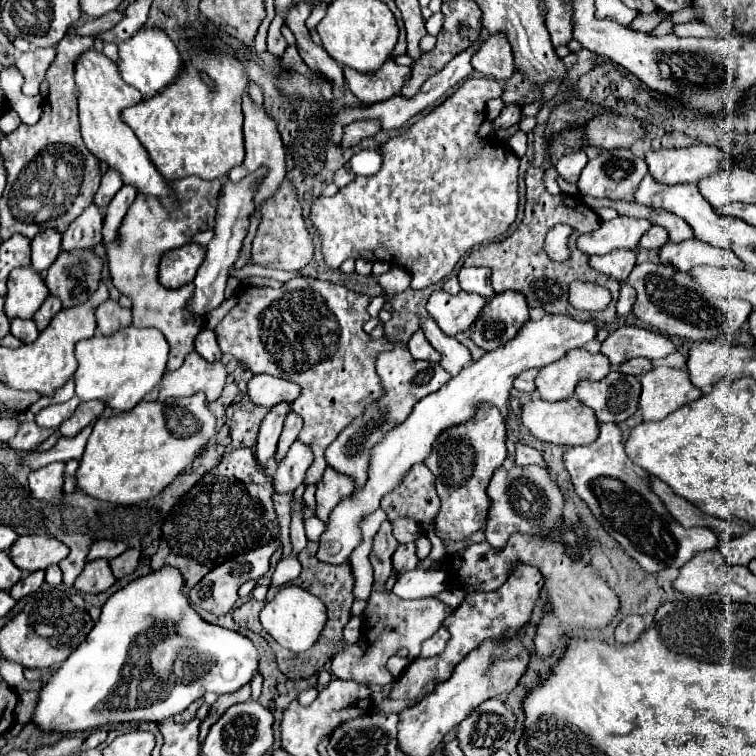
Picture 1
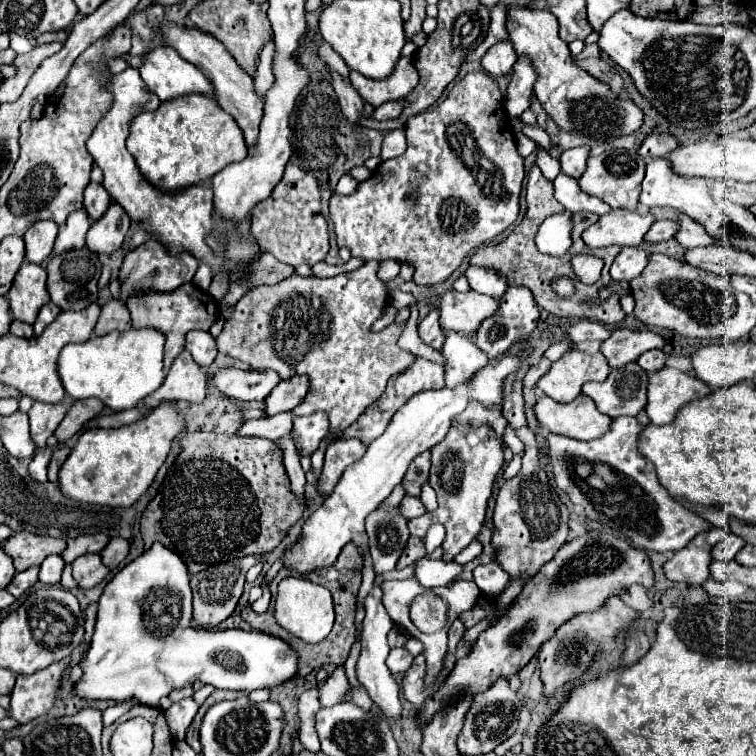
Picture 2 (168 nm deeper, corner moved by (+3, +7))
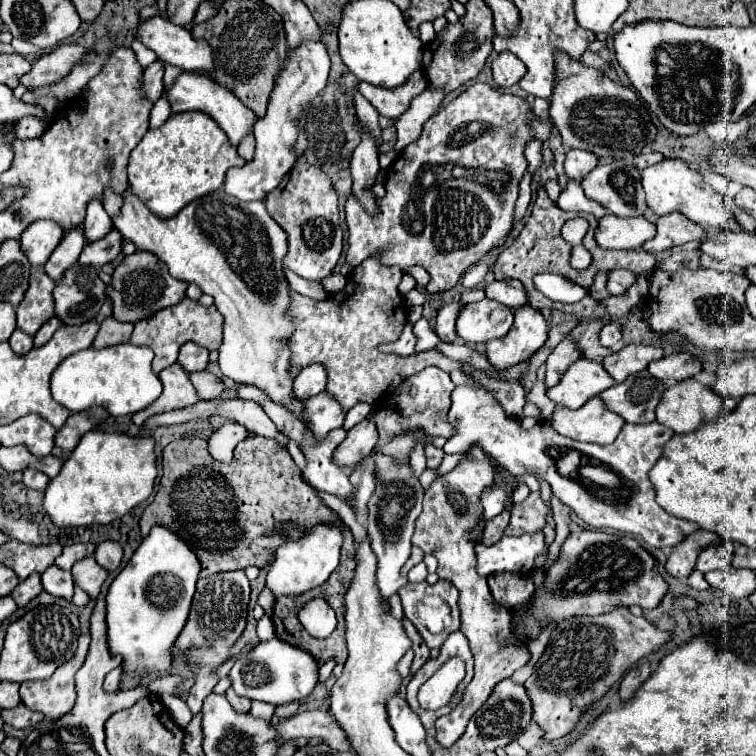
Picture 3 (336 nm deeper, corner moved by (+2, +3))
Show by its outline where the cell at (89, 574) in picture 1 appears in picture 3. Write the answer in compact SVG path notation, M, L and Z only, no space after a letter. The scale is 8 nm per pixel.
M88 557L88 559L80 559L72 567L72 577L74 577L74 583L94 599L94 597L98 597L100 587L108 577L108 571L104 567L100 567L94 561L94 557Z

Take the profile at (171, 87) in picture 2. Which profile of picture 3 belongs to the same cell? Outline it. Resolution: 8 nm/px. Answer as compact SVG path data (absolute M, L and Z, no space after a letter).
M184 71L180 73L172 87L168 87L166 91L166 97L168 97L168 103L170 103L170 109L172 113L182 113L182 111L202 111L206 115L210 115L222 129L224 133L228 135L230 143L232 145L238 145L240 139L252 131L252 125L256 123L256 115L240 103L240 99L236 99L228 89L220 87L214 79L206 77L206 75L196 75L196 73L190 73L190 71Z

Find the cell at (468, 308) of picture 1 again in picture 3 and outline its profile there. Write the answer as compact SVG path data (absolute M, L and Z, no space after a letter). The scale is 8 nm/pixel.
M482 299L460 309L456 319L456 335L466 343L486 343L504 337L512 327L514 315L502 303Z

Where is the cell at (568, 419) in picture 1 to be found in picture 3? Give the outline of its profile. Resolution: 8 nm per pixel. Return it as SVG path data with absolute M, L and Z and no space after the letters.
M592 397L586 405L582 405L576 411L556 407L550 423L554 431L558 431L564 437L586 441L586 443L608 445L618 437L624 419L608 411L600 397Z

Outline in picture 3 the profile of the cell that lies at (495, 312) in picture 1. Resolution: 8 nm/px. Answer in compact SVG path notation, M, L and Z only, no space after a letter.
M532 305L516 307L514 325L508 335L486 343L488 361L498 369L504 369L532 357L544 345L546 331L546 319L540 311L532 309Z

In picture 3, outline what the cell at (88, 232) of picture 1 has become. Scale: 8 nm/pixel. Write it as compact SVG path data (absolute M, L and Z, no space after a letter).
M82 227L70 229L70 231L64 235L64 239L60 241L60 245L54 249L54 253L50 255L48 263L44 265L46 273L48 273L54 281L58 281L58 279L62 277L62 273L64 273L70 265L74 265L74 263L78 261L84 245L86 245L86 237L84 237L84 233L82 233Z

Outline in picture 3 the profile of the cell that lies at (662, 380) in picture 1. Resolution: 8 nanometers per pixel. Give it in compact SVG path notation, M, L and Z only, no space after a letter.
M694 379L678 381L672 387L664 389L664 395L660 397L660 403L656 407L656 421L670 427L674 433L690 433L704 421L712 421L720 415L720 411L733 411L737 402L729 397L722 398L716 395L712 389L700 385Z

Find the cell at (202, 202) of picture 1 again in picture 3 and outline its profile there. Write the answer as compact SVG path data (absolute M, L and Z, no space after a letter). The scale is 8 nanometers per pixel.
M184 297L180 303L160 309L160 313L154 313L148 319L142 319L138 323L134 323L134 333L130 339L134 345L148 345L154 351L154 361L152 361L152 369L156 373L160 373L162 369L166 369L168 365L172 365L178 357L180 347L186 341L194 341L206 349L218 349L222 343L222 315L216 311L216 307L204 307L198 301L192 301L188 297Z

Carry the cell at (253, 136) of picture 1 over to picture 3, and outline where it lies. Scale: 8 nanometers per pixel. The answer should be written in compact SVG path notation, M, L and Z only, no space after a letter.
M156 15L138 25L136 37L152 49L158 59L176 65L180 69L200 69L206 73L214 71L212 49L208 41L194 39L186 27Z

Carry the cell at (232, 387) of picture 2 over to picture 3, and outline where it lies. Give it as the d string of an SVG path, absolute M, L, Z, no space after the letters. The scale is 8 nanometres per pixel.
M210 371L190 373L190 381L196 387L200 399L218 399L226 391L226 385L222 383L222 379L218 379Z

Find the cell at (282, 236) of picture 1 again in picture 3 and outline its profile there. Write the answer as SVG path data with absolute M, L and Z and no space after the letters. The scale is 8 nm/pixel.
M296 163L264 203L266 211L288 235L284 267L304 279L322 279L330 275L342 253L342 227L338 217L338 197L328 175L308 163Z

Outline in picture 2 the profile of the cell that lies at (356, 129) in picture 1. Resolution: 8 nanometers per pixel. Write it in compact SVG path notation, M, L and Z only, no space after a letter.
M387 101L381 107L375 109L375 119L377 121L385 121L385 119L399 119L401 113L405 109L405 101Z

